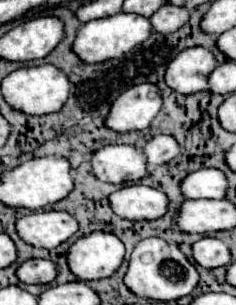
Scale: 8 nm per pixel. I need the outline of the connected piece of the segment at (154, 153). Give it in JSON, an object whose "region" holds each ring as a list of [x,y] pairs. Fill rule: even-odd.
{"region":[[[153,136],[145,146],[143,146],[147,166],[155,168],[159,164],[165,164],[173,160],[179,154],[179,146],[173,136]]]}

